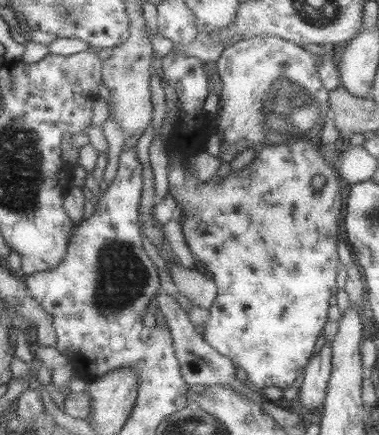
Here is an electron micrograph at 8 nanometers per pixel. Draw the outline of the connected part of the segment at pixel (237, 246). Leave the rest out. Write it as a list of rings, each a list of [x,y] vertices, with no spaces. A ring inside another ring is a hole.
[[[170,54],[162,58],[163,69],[162,72],[168,82],[170,82],[180,97],[180,104],[178,104],[178,116],[176,116],[176,122],[174,122],[174,130],[170,134],[170,141],[167,144],[170,152],[177,153],[179,155],[174,162],[169,164],[168,172],[168,190],[172,191],[172,195],[176,197],[178,201],[179,221],[182,225],[182,233],[189,247],[189,250],[193,255],[196,255],[200,263],[206,266],[206,272],[210,274],[215,280],[218,287],[217,299],[214,301],[211,312],[210,320],[204,326],[203,336],[206,341],[216,348],[220,354],[230,358],[238,370],[242,369],[248,378],[248,383],[257,388],[264,390],[266,387],[277,387],[282,390],[288,389],[296,383],[296,379],[302,375],[305,371],[304,367],[307,367],[311,362],[312,355],[316,351],[316,345],[318,345],[318,335],[323,333],[326,323],[328,323],[328,313],[330,313],[330,299],[336,296],[338,293],[338,285],[336,285],[336,277],[338,277],[338,263],[340,263],[340,257],[338,257],[338,223],[340,223],[340,209],[344,205],[344,197],[342,197],[341,181],[342,177],[338,175],[337,169],[332,169],[332,164],[328,163],[322,158],[322,153],[319,151],[319,145],[314,145],[308,138],[293,138],[288,143],[269,145],[260,150],[255,151],[255,157],[253,161],[246,164],[243,170],[234,172],[233,170],[225,178],[218,178],[214,175],[211,180],[200,181],[198,175],[194,175],[188,165],[187,159],[192,159],[194,155],[198,155],[200,151],[206,149],[206,139],[210,133],[216,131],[213,118],[204,110],[206,105],[206,99],[210,95],[210,89],[208,89],[208,73],[204,66],[204,62],[196,57],[187,57],[181,54]],[[320,175],[324,178],[324,185],[322,189],[316,190],[312,187],[312,179]]]

